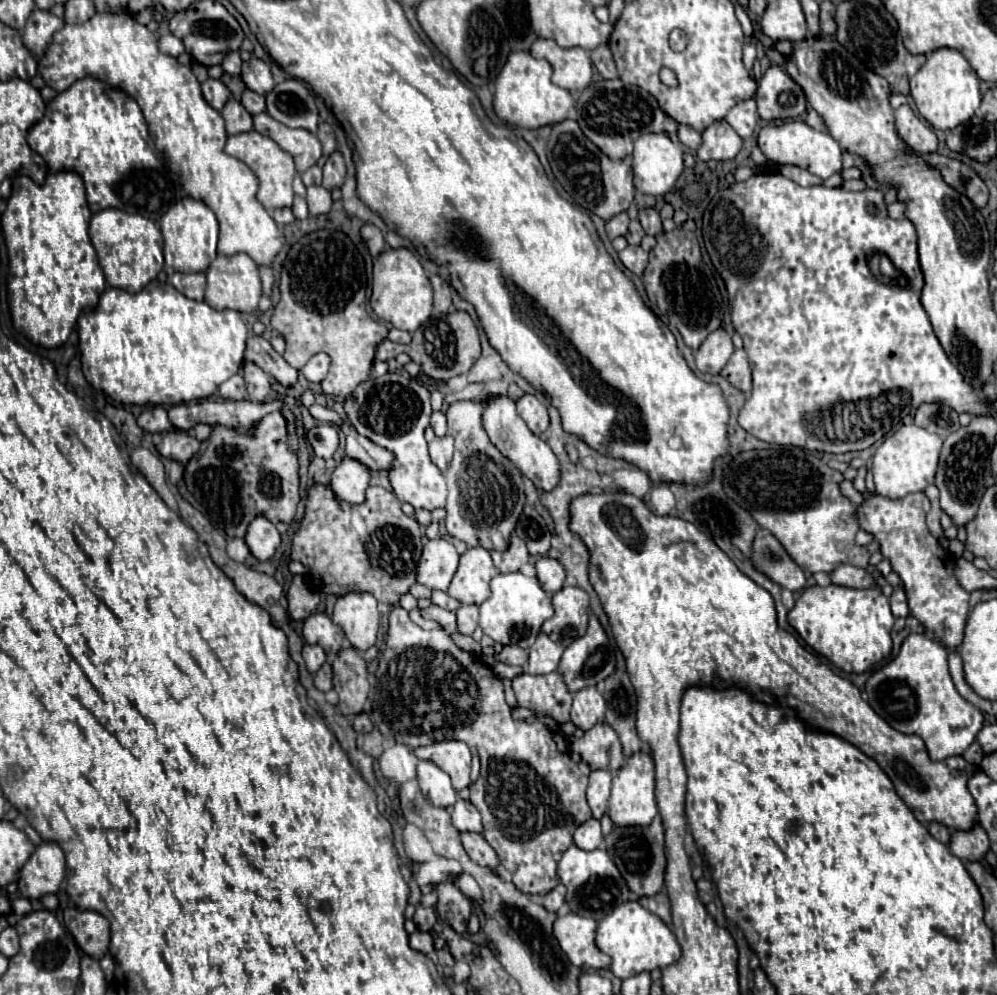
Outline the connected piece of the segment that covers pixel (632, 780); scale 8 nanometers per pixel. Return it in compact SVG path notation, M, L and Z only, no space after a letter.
M635 753L627 763L613 775L611 797L609 797L609 817L617 827L647 827L657 815L655 801L655 763L647 753Z

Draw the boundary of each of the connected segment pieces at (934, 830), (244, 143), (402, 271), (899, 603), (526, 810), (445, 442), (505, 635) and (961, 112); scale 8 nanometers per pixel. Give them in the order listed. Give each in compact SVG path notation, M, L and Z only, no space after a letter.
M931 823L931 825L929 825L929 831L931 831L931 835L933 835L935 839L939 839L941 843L949 843L949 839L951 839L949 829L943 827L943 825L939 825L939 823Z
M247 131L247 133L239 133L239 135L231 135L227 137L227 145L225 145L225 153L231 157L237 157L241 161L245 161L255 175L259 177L259 193L257 199L259 203L271 211L277 207L291 207L293 205L293 177L295 177L295 165L293 159L287 151L283 151L273 139L259 135L257 131Z
M409 249L383 251L373 265L371 307L377 317L403 331L417 331L431 315L431 283Z
M897 587L891 597L891 611L895 617L907 617L909 615L909 609L907 609L907 595L905 595L905 589L903 587Z
M395 607L389 615L385 645L375 671L377 683L373 693L373 717L379 731L411 749L445 739L465 741L469 747L477 749L481 775L477 783L469 787L469 801L483 817L483 837L499 855L501 865L511 873L515 887L523 893L537 893L543 897L559 883L555 867L563 851L573 845L573 831L591 819L591 809L585 797L591 769L585 763L573 763L567 743L543 723L515 721L511 717L511 707L505 701L501 679L489 667L483 667L479 657L459 649L443 629L425 631L409 619L409 613L403 607Z
M445 435L443 439L435 437L429 443L429 457L439 467L439 471L445 473L449 463L451 463L451 457L453 457L453 439L451 439L451 435Z
M523 573L497 575L491 581L491 597L479 607L479 627L485 635L501 645L515 643L523 649L529 649L531 643L535 643L543 621L547 621L551 615L551 597L539 587L535 577L527 577Z
M937 49L927 55L925 65L911 77L910 95L915 99L915 105L933 129L955 129L959 123L973 117L981 103L979 77L967 63L967 59L955 49Z

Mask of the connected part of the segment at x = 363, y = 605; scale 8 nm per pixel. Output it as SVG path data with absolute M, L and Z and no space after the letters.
M347 593L339 597L331 619L343 629L355 651L363 653L375 645L381 615L377 599L371 593Z

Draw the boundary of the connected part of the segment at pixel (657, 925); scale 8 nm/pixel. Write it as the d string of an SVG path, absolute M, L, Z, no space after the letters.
M627 901L615 911L611 911L597 927L597 947L607 953L613 963L611 971L619 979L627 979L631 975L637 975L641 971L653 971L663 969L671 963L675 963L681 955L681 947L671 933L671 929L651 911L639 905L639 901Z

